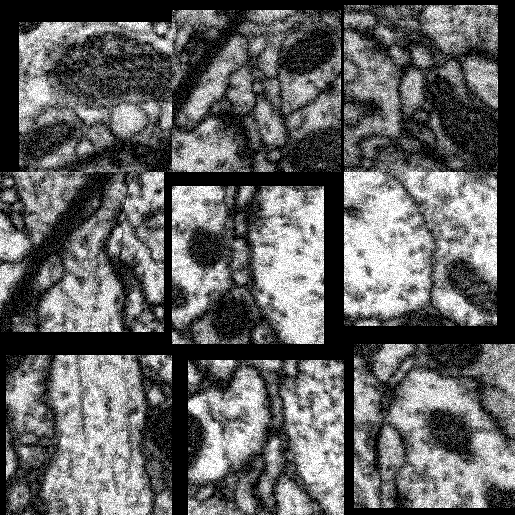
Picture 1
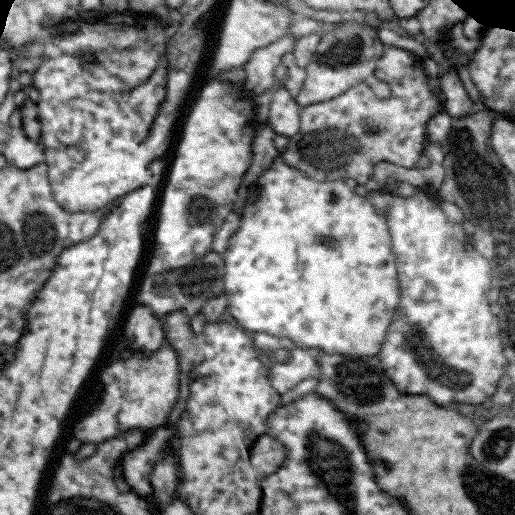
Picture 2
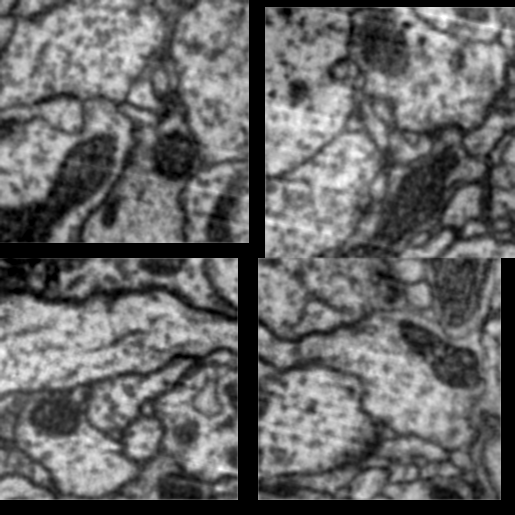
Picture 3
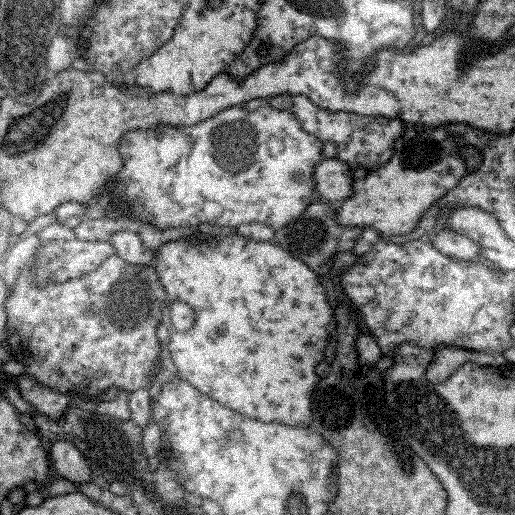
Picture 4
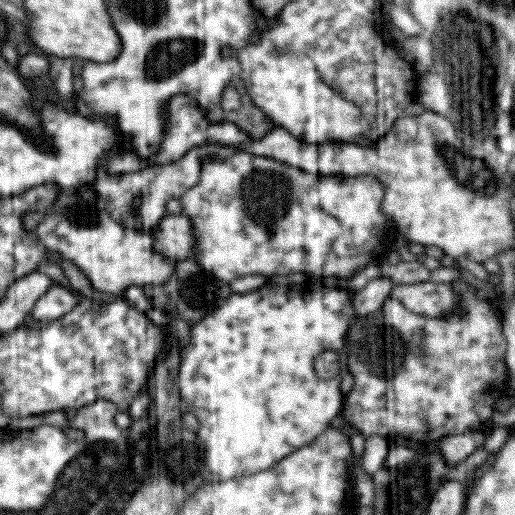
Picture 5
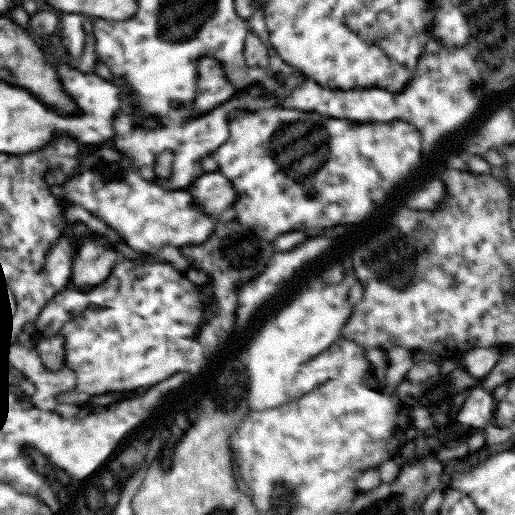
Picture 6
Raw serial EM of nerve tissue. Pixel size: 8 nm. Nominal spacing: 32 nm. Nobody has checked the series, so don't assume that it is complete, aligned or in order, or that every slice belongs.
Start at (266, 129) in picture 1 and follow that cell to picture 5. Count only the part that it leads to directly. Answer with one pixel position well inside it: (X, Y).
(369, 301)

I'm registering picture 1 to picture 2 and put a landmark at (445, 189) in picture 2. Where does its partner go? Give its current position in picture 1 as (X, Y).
(444, 148)

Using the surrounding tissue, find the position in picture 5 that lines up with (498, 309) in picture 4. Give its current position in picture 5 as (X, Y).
(12, 373)

